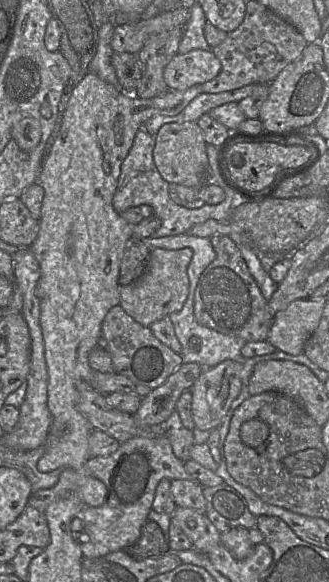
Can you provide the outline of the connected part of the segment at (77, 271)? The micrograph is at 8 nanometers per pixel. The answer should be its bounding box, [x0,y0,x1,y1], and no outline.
[29,72,201,473]

